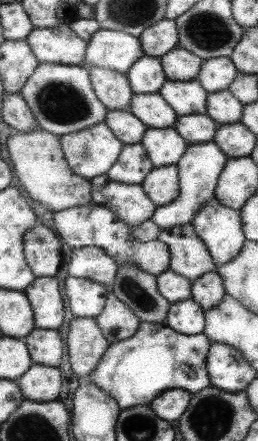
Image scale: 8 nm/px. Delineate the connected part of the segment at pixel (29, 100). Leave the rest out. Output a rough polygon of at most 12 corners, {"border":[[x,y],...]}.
{"border":[[38,62],[18,95],[60,136],[104,121],[83,65]]}

